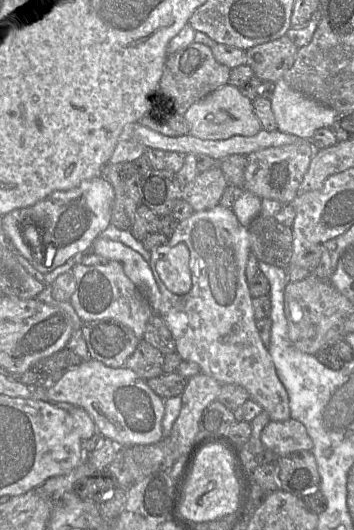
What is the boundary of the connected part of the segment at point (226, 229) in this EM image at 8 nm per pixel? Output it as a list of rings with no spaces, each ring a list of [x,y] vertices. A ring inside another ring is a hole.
[[[219,204],[210,210],[194,212],[188,219],[179,223],[165,245],[150,250],[151,258],[148,263],[162,297],[158,315],[170,329],[176,343],[176,352],[182,360],[197,363],[202,373],[220,384],[242,386],[249,393],[250,399],[260,404],[268,413],[271,421],[286,421],[291,418],[289,395],[277,375],[273,359],[256,327],[253,298],[246,279],[246,265],[250,252],[248,228],[238,221],[232,209]],[[179,243],[186,244],[189,249],[189,268],[192,275],[192,288],[183,295],[170,292],[156,269],[157,261],[163,259],[170,249]]]

